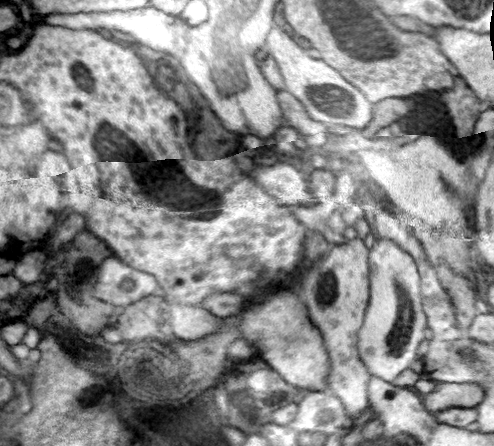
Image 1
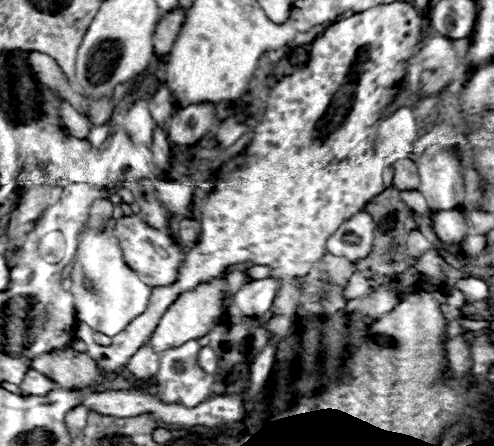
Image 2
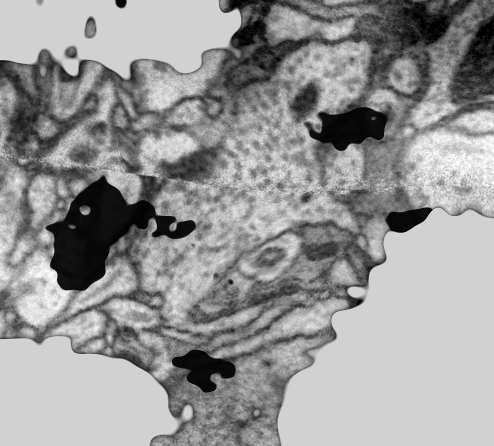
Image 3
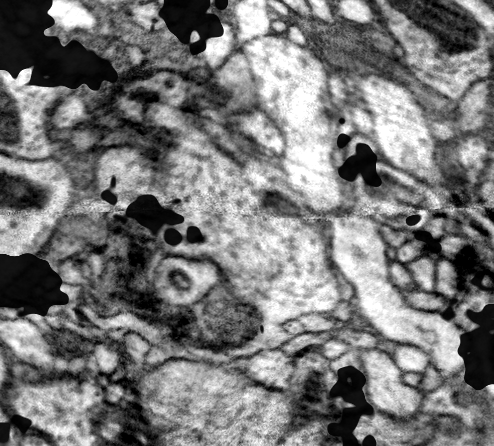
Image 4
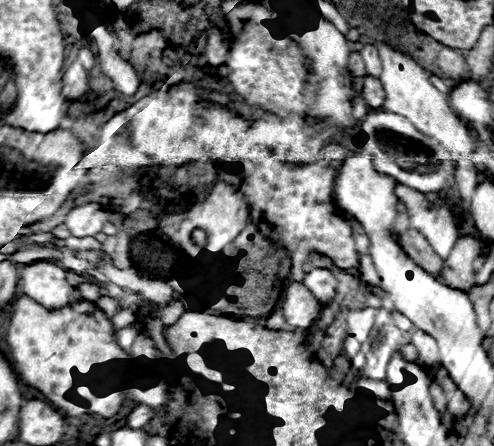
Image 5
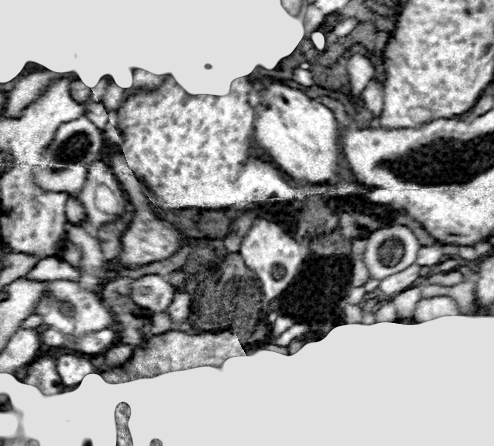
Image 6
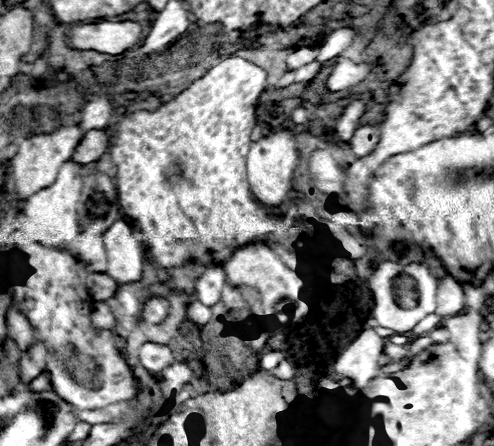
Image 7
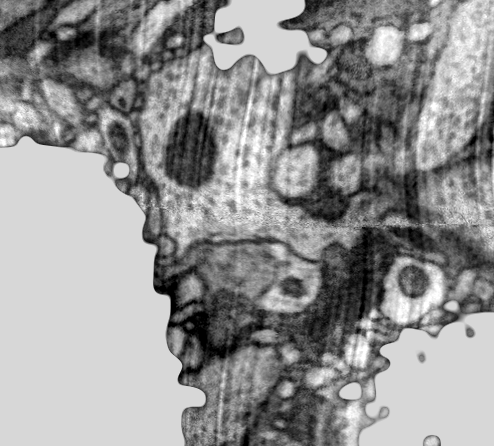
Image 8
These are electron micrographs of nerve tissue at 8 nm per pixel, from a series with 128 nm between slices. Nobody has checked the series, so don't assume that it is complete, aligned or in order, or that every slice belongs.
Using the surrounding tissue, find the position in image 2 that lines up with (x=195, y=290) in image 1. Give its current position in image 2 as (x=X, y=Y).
(x=295, y=249)

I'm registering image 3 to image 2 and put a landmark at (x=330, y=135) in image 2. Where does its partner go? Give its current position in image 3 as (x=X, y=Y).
(x=285, y=158)

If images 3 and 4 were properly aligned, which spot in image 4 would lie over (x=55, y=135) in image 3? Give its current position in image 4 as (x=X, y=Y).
(x=420, y=183)

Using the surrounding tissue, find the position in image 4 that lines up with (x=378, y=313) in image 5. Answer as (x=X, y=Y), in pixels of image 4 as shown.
(x=364, y=345)

